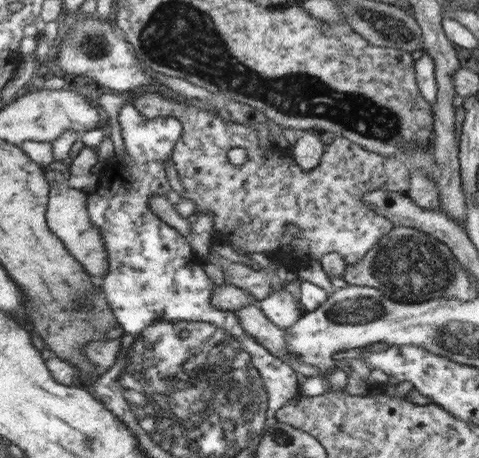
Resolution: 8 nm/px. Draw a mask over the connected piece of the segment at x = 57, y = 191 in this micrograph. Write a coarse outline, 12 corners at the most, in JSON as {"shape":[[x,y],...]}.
{"shape":[[52,183],[50,229],[92,276],[110,259],[89,193]]}

